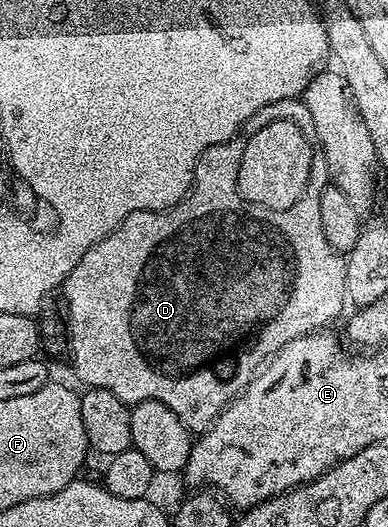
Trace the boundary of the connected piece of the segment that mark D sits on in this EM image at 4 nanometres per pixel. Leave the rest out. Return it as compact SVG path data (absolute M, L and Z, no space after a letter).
M238 135L231 138L230 141L223 143L215 143L215 147L207 147L207 151L203 151L203 155L199 155L197 166L195 167L195 175L193 176L193 185L189 188L189 194L179 203L175 203L169 209L160 211L150 211L144 215L140 213L132 213L127 215L127 219L123 219L123 223L119 223L119 227L115 227L115 231L111 231L111 235L107 235L107 239L103 239L99 244L93 245L83 255L83 259L79 259L79 263L75 263L75 267L71 271L71 275L67 275L64 285L61 286L60 296L65 296L65 325L63 321L63 333L69 336L69 357L73 360L73 369L77 372L77 377L82 381L82 386L90 389L106 389L111 391L111 395L115 395L127 406L138 405L141 401L158 401L159 403L167 403L167 407L171 407L171 411L175 411L179 415L181 422L191 431L204 431L212 425L213 421L221 414L221 410L237 396L241 390L249 386L249 382L253 380L255 374L260 370L261 366L279 351L279 347L283 347L287 343L291 343L291 339L302 337L308 333L315 333L324 330L337 316L341 313L341 308L347 305L345 296L345 257L335 251L335 247L331 247L331 243L327 243L327 235L323 235L323 223L319 220L319 199L326 185L330 184L329 164L323 156L318 156L310 167L309 181L302 192L301 198L286 210L267 210L255 203L245 201L243 195L237 190L237 180L239 179L240 156L243 155L243 149L246 138Z

